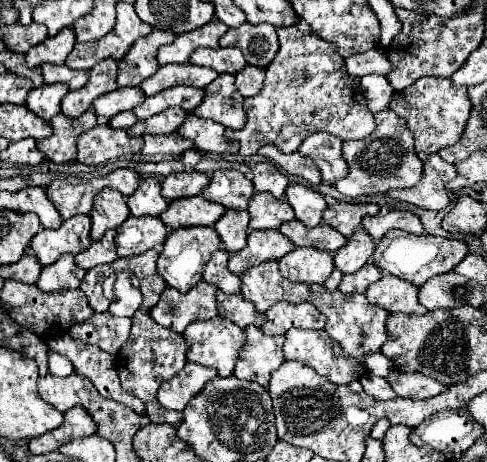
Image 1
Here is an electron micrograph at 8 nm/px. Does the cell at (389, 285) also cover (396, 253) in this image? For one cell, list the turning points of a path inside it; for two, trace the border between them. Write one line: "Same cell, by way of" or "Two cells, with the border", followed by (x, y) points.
Two cells, with the border (383, 273), (392, 274), (392, 276), (397, 276), (399, 279), (407, 280), (408, 282), (411, 282), (412, 284), (415, 284), (418, 287)

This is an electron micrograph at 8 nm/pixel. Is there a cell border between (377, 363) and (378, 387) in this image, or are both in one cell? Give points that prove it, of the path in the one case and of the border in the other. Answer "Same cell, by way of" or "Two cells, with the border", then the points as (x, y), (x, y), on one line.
Two cells, with the border (368, 372), (372, 373), (374, 376), (379, 376), (387, 379)

